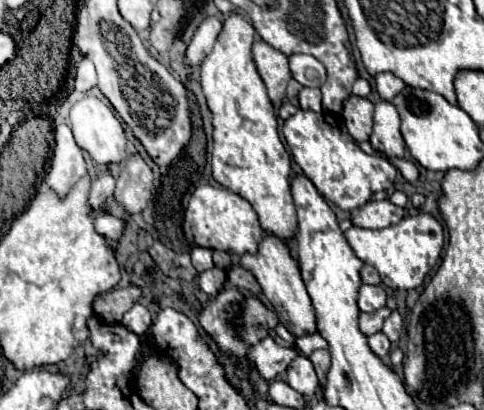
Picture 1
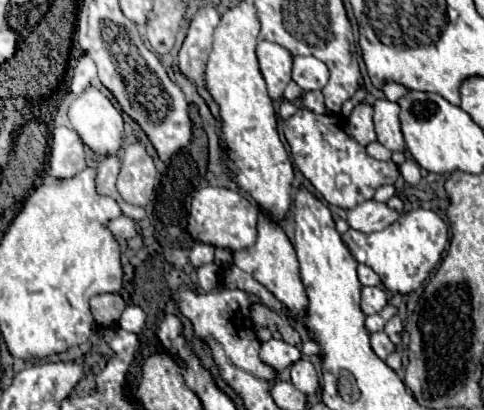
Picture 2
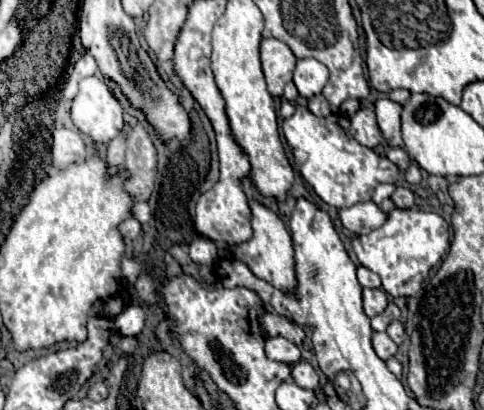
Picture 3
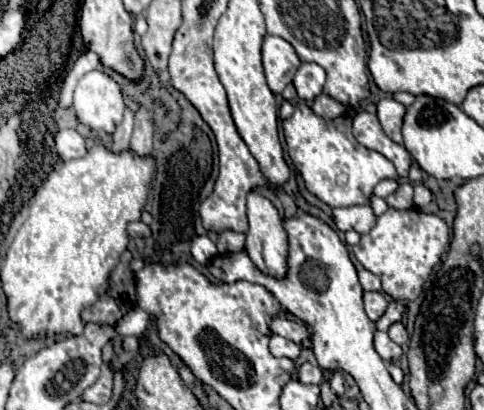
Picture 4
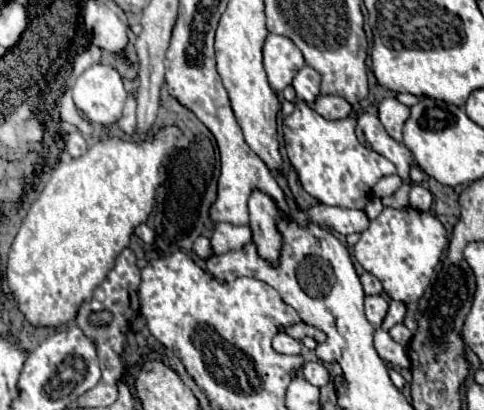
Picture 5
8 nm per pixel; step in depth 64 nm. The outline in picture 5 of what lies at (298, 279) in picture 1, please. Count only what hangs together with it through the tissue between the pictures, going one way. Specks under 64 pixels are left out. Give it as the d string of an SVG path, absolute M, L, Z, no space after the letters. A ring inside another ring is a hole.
M254 190L248 200L248 214L250 214L252 242L256 244L258 256L266 260L270 266L278 266L280 250L282 250L282 236L276 226L280 212L274 200L268 194Z

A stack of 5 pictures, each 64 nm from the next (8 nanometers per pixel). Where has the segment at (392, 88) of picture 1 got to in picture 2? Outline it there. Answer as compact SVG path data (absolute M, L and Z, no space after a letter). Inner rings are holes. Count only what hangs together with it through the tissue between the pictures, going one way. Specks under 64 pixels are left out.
M386 82L386 84L382 86L382 92L384 92L384 96L386 96L390 102L396 102L400 96L404 96L406 88L404 88L402 84L398 84L398 82Z

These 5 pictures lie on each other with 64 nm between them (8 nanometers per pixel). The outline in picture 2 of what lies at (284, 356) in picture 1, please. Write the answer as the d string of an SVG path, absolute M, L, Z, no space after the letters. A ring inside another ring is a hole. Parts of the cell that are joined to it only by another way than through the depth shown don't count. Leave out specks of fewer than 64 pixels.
M270 338L268 342L260 344L260 360L274 368L276 372L284 372L288 366L292 366L296 360L300 360L302 354L296 346L286 344L284 340Z

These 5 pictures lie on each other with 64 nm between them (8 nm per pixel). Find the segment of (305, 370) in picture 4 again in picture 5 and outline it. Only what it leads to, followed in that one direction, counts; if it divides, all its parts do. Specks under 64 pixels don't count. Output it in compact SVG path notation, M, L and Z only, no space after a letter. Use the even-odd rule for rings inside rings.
M306 362L304 368L302 368L302 374L304 374L304 378L306 378L310 384L314 384L314 386L318 386L318 388L330 382L330 374L328 374L326 366L320 364L320 362Z

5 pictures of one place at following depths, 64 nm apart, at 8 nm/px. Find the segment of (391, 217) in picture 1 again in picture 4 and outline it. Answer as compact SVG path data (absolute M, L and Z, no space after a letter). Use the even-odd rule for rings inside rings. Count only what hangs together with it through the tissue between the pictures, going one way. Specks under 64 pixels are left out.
M370 206L334 208L332 216L334 216L334 222L336 222L338 230L342 230L342 232L356 230L358 234L368 234L378 220L378 216L372 212Z

